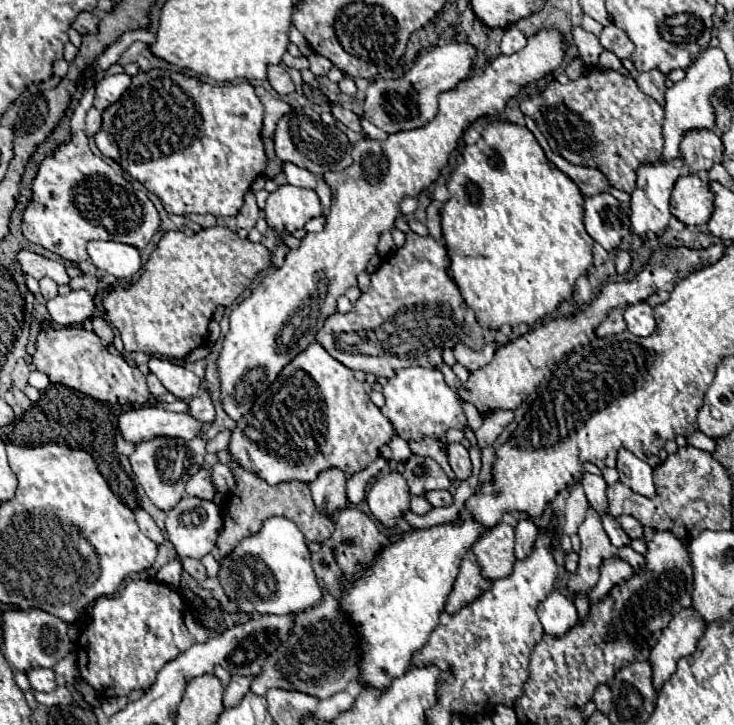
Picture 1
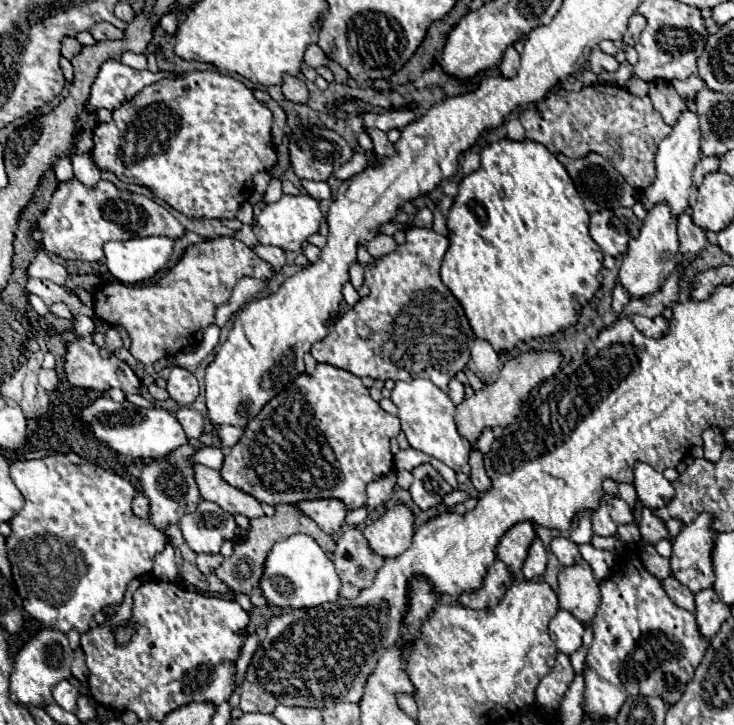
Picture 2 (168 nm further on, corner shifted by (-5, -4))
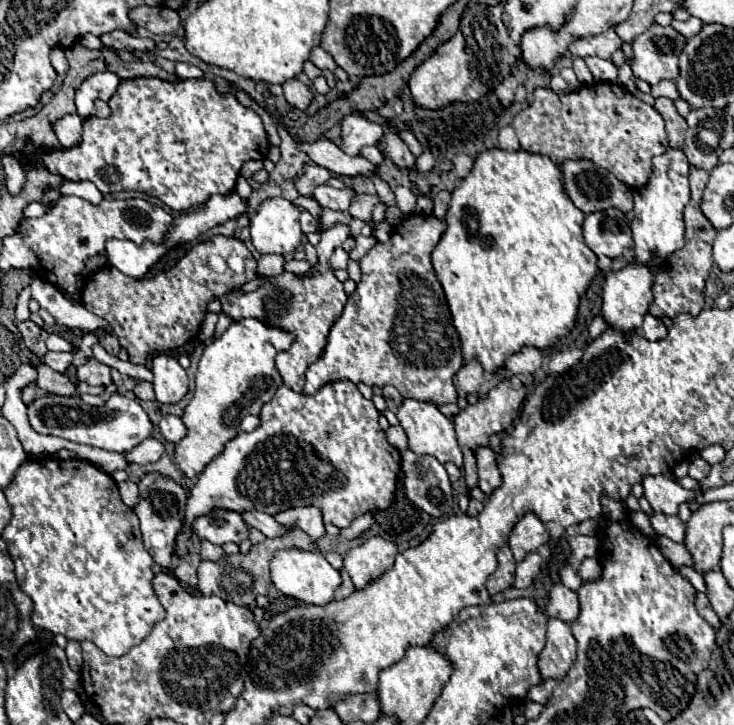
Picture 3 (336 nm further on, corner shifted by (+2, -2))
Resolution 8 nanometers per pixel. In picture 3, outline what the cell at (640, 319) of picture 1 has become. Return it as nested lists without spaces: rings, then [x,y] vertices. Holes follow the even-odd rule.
[[[652,314],[644,316],[644,326],[642,326],[642,336],[646,340],[660,340],[666,336],[666,326],[662,324],[660,318],[654,318]]]

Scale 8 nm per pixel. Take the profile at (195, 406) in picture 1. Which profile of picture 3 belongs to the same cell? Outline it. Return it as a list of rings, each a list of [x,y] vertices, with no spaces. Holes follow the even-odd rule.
[[[168,414],[168,416],[164,416],[162,420],[160,420],[160,424],[158,424],[158,430],[160,430],[160,434],[164,436],[164,440],[168,440],[168,442],[180,442],[184,436],[186,436],[186,426],[184,426],[184,422],[180,420],[180,416],[172,416],[172,414]]]

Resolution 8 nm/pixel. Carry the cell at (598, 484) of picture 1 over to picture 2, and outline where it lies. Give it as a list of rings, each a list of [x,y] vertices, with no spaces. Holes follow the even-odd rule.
[[[603,494],[599,506],[591,512],[593,530],[599,536],[613,536],[619,524],[631,524],[633,520],[633,510],[615,494]]]

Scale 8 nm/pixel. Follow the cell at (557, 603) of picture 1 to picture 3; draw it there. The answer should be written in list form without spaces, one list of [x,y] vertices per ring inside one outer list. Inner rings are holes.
[[[558,618],[548,620],[546,646],[540,652],[538,668],[542,680],[562,680],[576,660],[576,638],[570,626]]]

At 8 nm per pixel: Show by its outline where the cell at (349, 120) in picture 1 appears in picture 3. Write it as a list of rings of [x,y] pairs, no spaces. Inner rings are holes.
[[[386,134],[378,146],[382,148],[382,152],[384,152],[386,156],[390,156],[390,158],[394,160],[396,166],[414,168],[416,158],[414,158],[414,154],[410,152],[410,148],[400,140],[398,134]]]

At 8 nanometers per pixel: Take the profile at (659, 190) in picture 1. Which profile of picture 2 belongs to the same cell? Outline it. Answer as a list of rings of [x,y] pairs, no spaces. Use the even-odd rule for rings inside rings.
[[[655,204],[655,208],[647,212],[643,226],[639,228],[639,234],[629,242],[629,252],[623,258],[619,270],[619,282],[631,292],[633,298],[643,298],[647,294],[653,294],[665,284],[669,274],[675,270],[679,260],[677,254],[679,254],[677,218],[671,216],[671,208],[667,208],[667,204]]]

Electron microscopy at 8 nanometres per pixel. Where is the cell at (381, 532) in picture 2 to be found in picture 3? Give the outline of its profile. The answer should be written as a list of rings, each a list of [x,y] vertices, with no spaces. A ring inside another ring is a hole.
[[[370,538],[362,546],[354,546],[346,554],[344,570],[352,578],[354,588],[364,590],[368,582],[374,582],[376,578],[380,578],[380,574],[386,574],[392,568],[396,554],[396,544],[382,538]]]

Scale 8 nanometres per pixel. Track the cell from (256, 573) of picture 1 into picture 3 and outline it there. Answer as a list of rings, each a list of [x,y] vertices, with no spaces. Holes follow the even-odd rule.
[[[280,550],[276,552],[272,564],[270,564],[270,570],[272,570],[272,582],[274,586],[284,594],[284,596],[290,596],[290,598],[296,598],[304,604],[318,604],[318,606],[324,606],[328,602],[334,600],[334,592],[336,588],[342,584],[342,576],[336,568],[332,568],[326,558],[318,552],[304,552],[304,550]]]

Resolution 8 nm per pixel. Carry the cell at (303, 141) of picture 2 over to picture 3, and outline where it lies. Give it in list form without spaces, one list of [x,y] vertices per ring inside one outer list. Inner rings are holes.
[[[304,166],[304,170],[302,170],[302,174],[294,180],[294,186],[296,186],[296,190],[298,190],[298,194],[300,196],[312,196],[312,190],[316,188],[316,186],[320,186],[320,184],[326,184],[328,182],[328,178],[330,178],[330,172],[328,170],[324,170],[322,166]]]

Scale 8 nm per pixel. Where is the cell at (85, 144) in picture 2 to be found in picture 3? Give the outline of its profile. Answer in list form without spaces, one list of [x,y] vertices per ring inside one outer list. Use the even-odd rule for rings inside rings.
[[[68,114],[60,120],[56,120],[52,126],[54,126],[56,138],[60,140],[60,144],[64,148],[76,146],[82,138],[82,118],[78,114]]]

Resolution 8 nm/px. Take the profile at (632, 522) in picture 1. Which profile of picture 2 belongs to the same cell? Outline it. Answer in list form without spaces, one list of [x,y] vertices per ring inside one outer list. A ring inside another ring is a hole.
[[[645,508],[643,514],[641,514],[639,530],[641,530],[643,540],[649,542],[649,544],[659,542],[661,538],[669,538],[669,536],[667,536],[667,528],[665,528],[665,524],[663,524],[663,522],[661,522],[649,508]]]

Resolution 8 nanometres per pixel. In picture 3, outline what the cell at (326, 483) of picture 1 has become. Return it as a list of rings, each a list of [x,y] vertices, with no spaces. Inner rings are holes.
[[[304,506],[304,508],[288,508],[280,514],[274,516],[280,524],[286,528],[300,528],[304,530],[312,540],[320,540],[324,536],[324,522],[322,514],[314,506]]]

